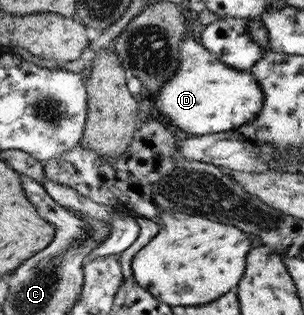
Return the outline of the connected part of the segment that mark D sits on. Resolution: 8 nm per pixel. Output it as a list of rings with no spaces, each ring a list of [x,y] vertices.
[[[187,22],[185,27],[185,38],[179,46],[179,68],[171,80],[153,94],[159,116],[164,116],[165,122],[191,136],[231,131],[257,119],[265,100],[258,78],[249,71],[230,68],[230,65],[223,63],[215,53],[190,36]]]

